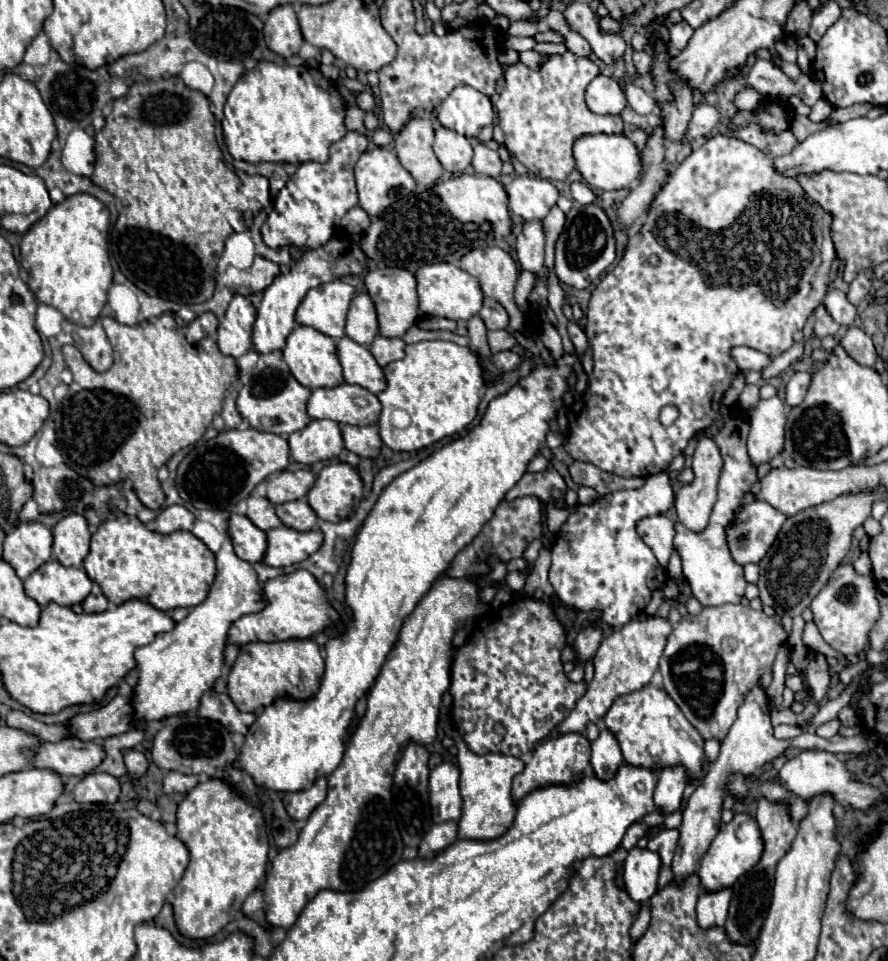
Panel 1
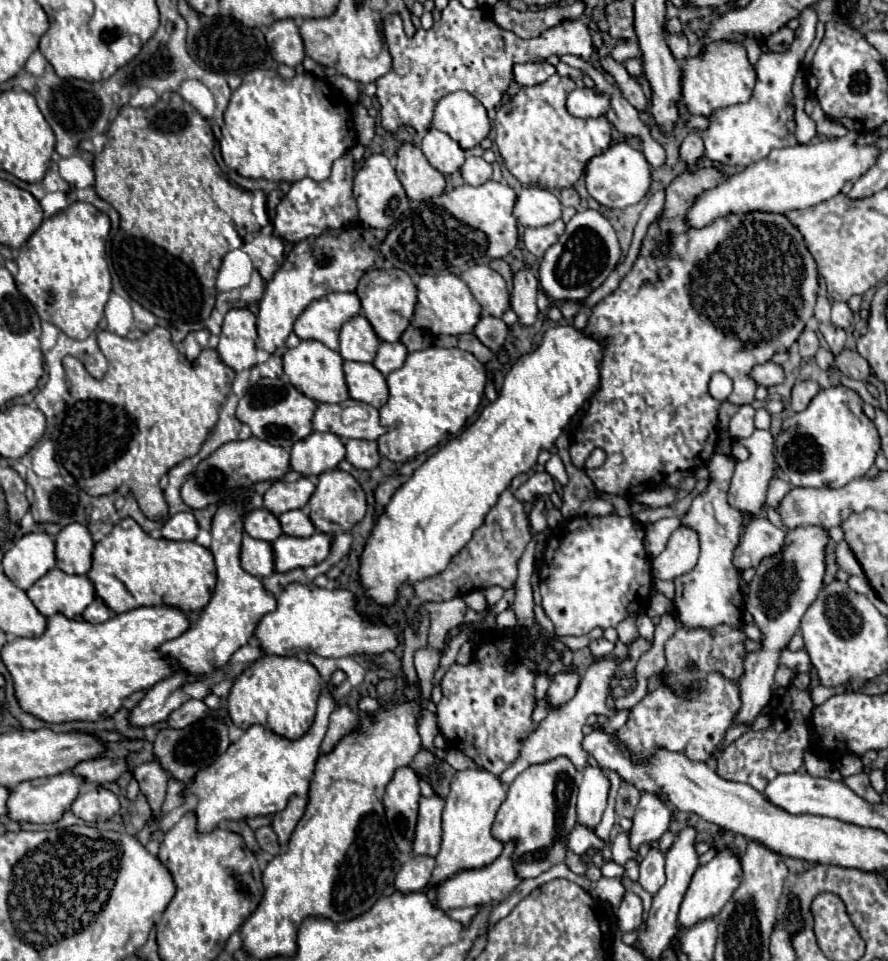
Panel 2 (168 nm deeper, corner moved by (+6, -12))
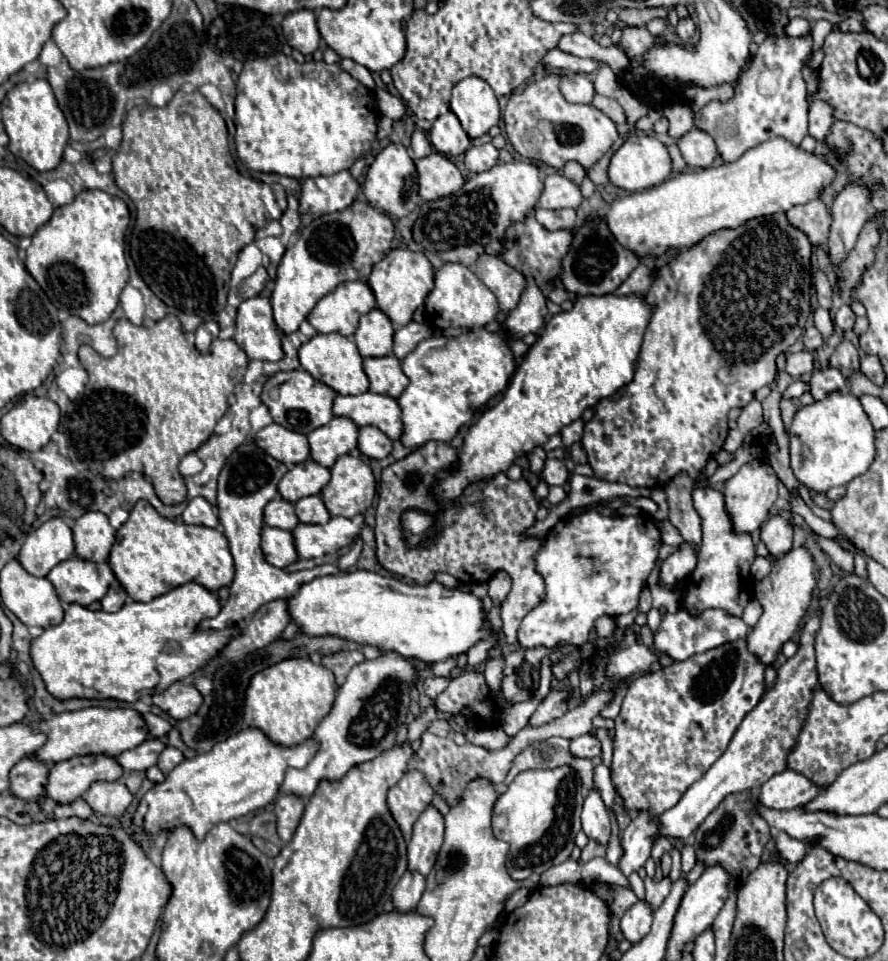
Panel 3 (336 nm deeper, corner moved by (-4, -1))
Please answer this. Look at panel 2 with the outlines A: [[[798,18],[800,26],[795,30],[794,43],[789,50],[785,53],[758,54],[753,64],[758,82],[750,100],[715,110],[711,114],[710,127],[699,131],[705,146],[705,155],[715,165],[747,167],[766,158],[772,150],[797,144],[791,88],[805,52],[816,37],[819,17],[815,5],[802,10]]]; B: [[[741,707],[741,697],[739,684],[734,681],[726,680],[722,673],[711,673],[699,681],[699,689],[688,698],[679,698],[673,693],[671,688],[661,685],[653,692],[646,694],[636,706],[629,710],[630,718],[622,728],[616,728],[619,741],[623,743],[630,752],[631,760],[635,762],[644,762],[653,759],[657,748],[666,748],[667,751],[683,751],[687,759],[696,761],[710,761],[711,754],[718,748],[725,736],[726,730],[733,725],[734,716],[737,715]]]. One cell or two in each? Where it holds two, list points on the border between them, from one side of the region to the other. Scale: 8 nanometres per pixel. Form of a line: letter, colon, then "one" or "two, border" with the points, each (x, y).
A: one
B: one

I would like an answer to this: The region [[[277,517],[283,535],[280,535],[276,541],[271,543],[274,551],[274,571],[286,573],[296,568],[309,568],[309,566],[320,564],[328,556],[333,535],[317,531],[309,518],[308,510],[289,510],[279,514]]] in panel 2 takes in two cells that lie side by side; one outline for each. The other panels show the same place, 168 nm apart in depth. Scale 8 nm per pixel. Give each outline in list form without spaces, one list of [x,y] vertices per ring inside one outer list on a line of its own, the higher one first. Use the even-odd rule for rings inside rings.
[[[289,510],[279,514],[278,520],[283,534],[297,538],[307,538],[316,534],[316,528],[309,518],[308,510]]]
[[[320,531],[307,538],[280,535],[271,543],[274,551],[274,571],[286,573],[296,568],[309,568],[320,564],[330,552],[331,538],[333,535]]]

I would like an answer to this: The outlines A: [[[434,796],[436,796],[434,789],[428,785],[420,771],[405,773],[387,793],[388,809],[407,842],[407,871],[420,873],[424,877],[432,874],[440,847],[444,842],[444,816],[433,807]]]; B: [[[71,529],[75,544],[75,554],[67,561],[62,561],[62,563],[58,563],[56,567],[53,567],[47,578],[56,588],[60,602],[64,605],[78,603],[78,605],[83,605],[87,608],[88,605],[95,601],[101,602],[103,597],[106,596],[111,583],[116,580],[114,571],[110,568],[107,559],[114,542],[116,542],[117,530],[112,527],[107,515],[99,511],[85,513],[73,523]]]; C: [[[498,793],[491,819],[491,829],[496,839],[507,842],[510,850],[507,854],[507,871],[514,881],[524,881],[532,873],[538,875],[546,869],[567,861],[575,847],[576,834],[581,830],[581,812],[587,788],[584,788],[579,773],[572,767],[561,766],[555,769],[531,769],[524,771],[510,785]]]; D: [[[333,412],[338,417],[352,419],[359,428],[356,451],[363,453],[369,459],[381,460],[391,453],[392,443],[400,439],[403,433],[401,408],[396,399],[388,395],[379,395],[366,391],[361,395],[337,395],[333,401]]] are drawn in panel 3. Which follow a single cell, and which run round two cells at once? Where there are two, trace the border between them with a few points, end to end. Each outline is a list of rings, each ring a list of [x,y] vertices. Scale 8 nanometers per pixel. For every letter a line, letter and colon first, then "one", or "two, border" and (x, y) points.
A: two, border (432, 804), (414, 821), (408, 842)
B: two, border (74, 554), (93, 562), (106, 561)
C: one
D: two, border (359, 428), (365, 425), (376, 426), (393, 441)

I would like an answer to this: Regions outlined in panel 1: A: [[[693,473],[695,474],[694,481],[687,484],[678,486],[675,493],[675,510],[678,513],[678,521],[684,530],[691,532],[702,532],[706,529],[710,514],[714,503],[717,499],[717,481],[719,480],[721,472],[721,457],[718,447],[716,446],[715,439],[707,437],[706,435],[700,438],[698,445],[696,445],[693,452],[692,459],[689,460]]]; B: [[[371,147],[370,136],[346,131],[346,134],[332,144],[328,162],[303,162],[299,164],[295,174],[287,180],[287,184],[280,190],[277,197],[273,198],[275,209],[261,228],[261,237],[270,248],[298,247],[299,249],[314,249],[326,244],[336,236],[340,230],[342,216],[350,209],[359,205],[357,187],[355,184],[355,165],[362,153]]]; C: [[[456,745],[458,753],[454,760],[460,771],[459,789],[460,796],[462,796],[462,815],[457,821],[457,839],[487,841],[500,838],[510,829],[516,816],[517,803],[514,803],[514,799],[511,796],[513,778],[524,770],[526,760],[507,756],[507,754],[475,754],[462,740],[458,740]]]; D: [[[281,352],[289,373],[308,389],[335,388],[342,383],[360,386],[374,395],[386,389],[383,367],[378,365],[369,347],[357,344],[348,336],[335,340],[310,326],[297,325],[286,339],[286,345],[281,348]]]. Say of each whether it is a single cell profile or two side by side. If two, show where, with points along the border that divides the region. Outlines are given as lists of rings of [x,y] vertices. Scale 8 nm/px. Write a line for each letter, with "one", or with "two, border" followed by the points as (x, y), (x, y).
A: one
B: one
C: one
D: two, border (337, 340), (336, 353), (345, 382)

